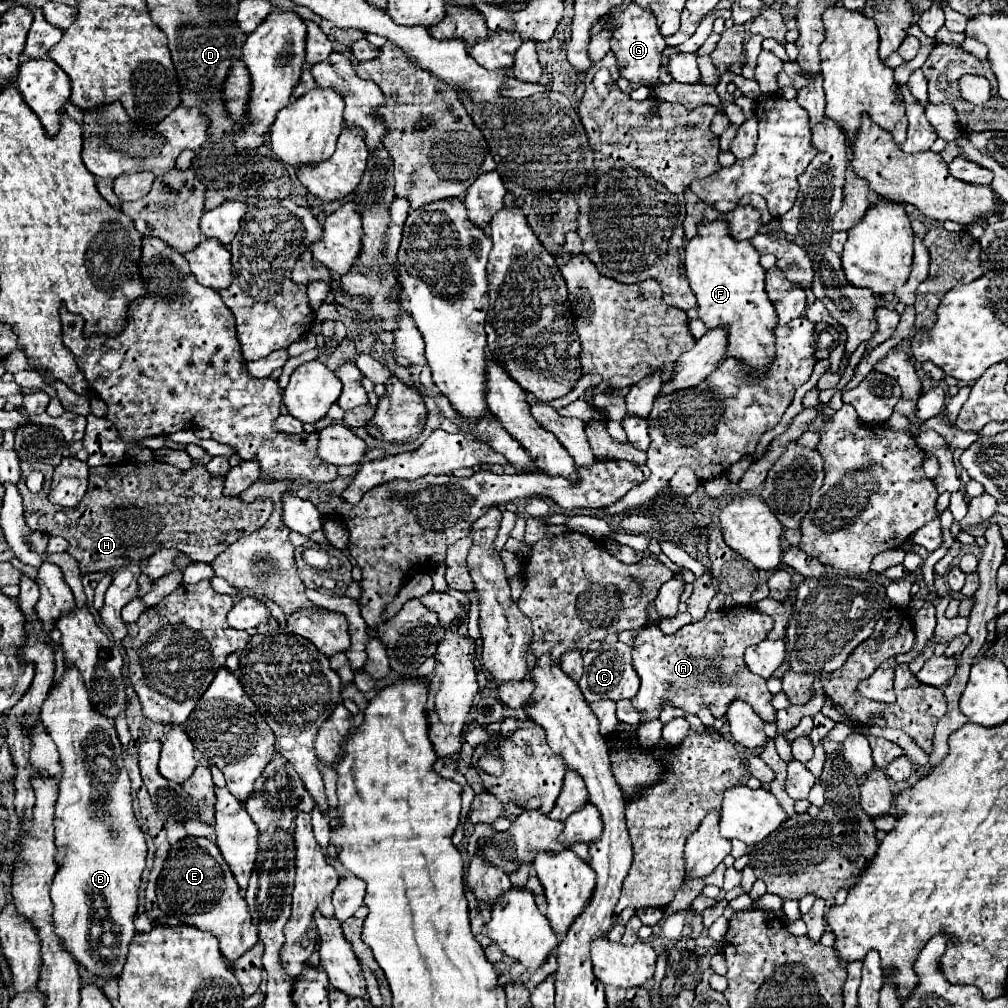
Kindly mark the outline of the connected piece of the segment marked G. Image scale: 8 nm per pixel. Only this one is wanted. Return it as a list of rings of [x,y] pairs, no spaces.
[[[628,4],[626,10],[614,10],[610,16],[600,20],[606,30],[612,32],[612,52],[616,54],[620,76],[632,84],[656,88],[660,84],[660,68],[662,68],[662,50],[666,48],[664,36],[656,26],[656,18],[652,12],[642,10],[636,4]]]

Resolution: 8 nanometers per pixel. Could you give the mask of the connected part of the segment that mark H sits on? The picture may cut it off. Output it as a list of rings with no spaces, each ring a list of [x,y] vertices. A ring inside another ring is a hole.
[[[150,460],[146,464],[90,468],[88,492],[76,508],[60,508],[50,504],[46,488],[36,494],[26,488],[26,476],[38,468],[48,480],[52,466],[32,466],[20,462],[22,476],[18,488],[24,500],[26,524],[42,534],[66,538],[70,544],[68,554],[78,560],[82,574],[106,572],[110,568],[120,568],[126,562],[138,564],[160,548],[176,548],[178,552],[184,552],[192,562],[210,564],[240,536],[248,536],[264,526],[272,514],[270,500],[244,504],[240,498],[228,498],[224,512],[208,512],[208,508],[220,508],[216,504],[220,504],[222,498],[222,484],[218,486],[218,480],[214,480],[202,464],[196,464],[188,472],[158,460]]]

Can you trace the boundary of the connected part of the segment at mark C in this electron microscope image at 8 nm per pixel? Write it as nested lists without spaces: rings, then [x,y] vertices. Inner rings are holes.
[[[612,642],[612,644],[602,644],[596,650],[588,650],[584,654],[584,674],[578,682],[584,700],[596,702],[596,700],[624,700],[624,698],[634,698],[638,688],[640,688],[640,678],[636,676],[636,670],[632,668],[632,648],[624,642]]]

